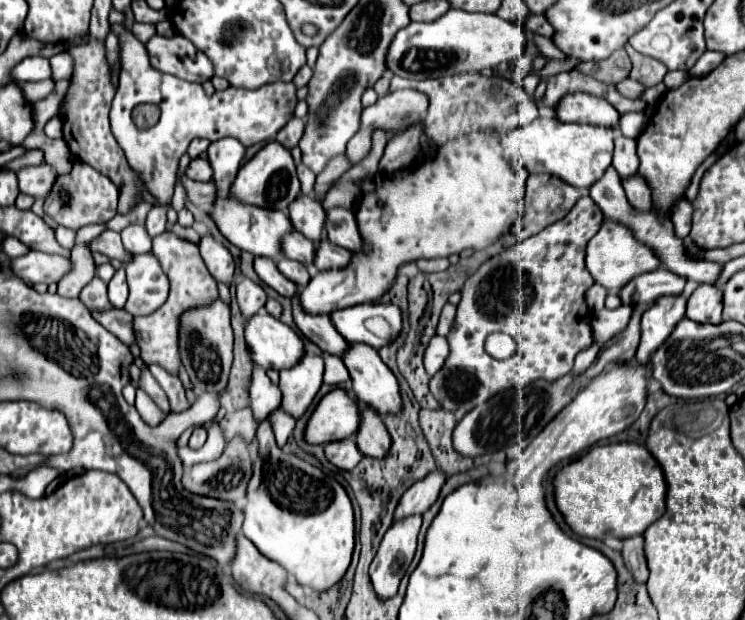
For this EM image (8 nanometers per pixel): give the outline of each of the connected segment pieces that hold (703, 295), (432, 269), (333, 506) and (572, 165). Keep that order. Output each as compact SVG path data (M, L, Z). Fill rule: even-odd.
M698 285L688 299L686 315L696 323L722 321L722 289L716 285Z
M424 259L424 261L418 261L416 263L418 265L418 269L420 271L424 271L424 273L436 273L436 271L444 271L444 269L448 269L448 259Z
M270 417L258 427L260 457L254 459L254 475L248 483L242 533L270 561L280 563L300 585L328 591L336 585L354 551L354 511L344 487L318 467L278 449Z
M538 117L530 125L510 131L502 139L502 147L512 157L512 167L524 163L530 173L552 173L578 189L588 189L604 175L604 171L612 163L614 137L616 131L610 127L562 123L556 117Z

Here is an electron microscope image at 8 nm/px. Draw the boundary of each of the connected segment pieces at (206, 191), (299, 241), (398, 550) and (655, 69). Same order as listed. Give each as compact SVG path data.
M180 171L176 173L178 181L184 181L184 189L188 189L188 201L192 201L196 207L212 207L216 199L216 187L212 181L208 183L196 183L188 177L180 177Z
M292 231L290 237L284 237L284 257L310 267L314 259L314 243L308 241L302 233Z
M420 515L396 521L384 535L378 553L370 565L370 579L380 601L394 597L398 583L416 553L416 537L422 525Z
M628 43L624 45L624 49L626 49L626 53L630 55L632 65L634 65L634 67L632 67L632 73L630 73L632 79L640 79L644 85L650 85L650 87L662 83L664 75L668 73L668 69L666 69L664 63L660 63L660 61L656 61L656 59L652 59L652 57L646 57L646 55L634 51Z

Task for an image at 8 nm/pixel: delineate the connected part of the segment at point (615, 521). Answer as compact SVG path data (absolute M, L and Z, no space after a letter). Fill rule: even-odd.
M606 443L564 465L554 475L554 501L568 527L580 537L628 539L642 535L666 507L666 481L658 461L644 445Z

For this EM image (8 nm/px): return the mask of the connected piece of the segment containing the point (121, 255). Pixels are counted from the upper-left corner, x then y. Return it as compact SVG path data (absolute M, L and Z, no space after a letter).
M104 231L100 237L96 237L92 243L90 243L90 249L92 251L100 251L104 255L108 255L110 259L118 259L122 261L124 265L128 261L132 261L132 253L128 253L120 241L120 233L114 233L114 231Z

